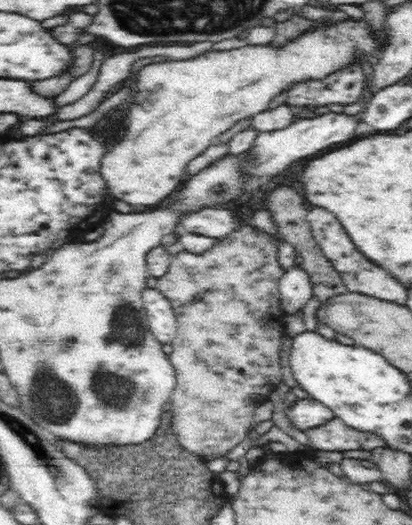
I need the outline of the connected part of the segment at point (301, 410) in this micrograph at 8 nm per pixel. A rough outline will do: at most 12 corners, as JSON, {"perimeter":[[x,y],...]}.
{"perimeter":[[315,398],[283,405],[287,421],[299,431],[325,425],[334,413]]}

